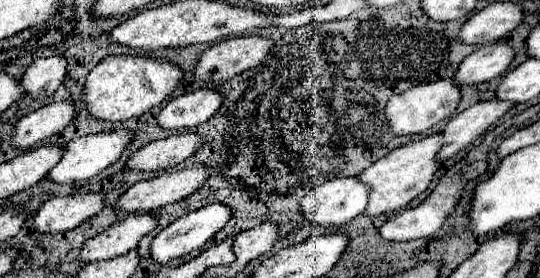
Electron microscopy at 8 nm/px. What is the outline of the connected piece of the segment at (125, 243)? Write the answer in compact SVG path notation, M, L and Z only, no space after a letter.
M151 212L129 214L125 220L109 226L105 232L85 242L81 250L81 260L97 262L97 260L109 260L119 254L125 254L131 248L137 248L139 240L151 230L155 230L157 226L159 226L157 216L153 216Z

